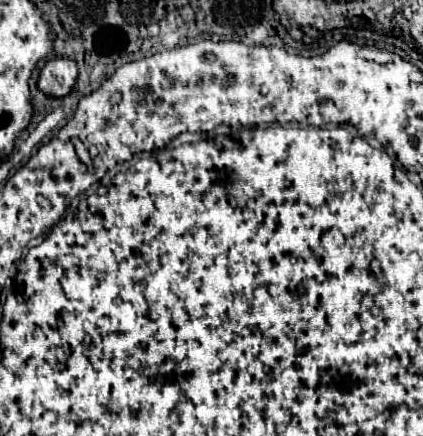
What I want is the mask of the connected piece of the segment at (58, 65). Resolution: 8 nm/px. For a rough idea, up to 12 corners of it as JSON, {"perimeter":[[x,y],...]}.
{"perimeter":[[52,58],[38,76],[38,90],[64,98],[78,80],[72,58]]}

